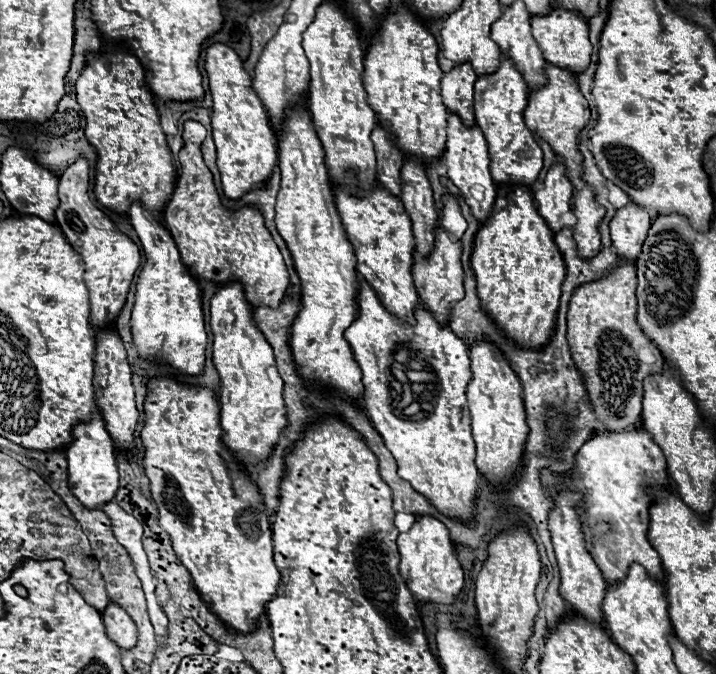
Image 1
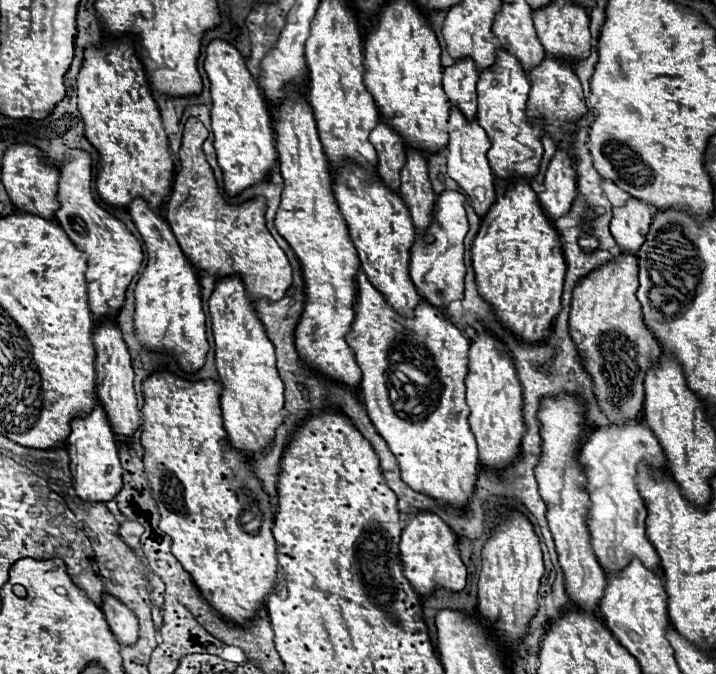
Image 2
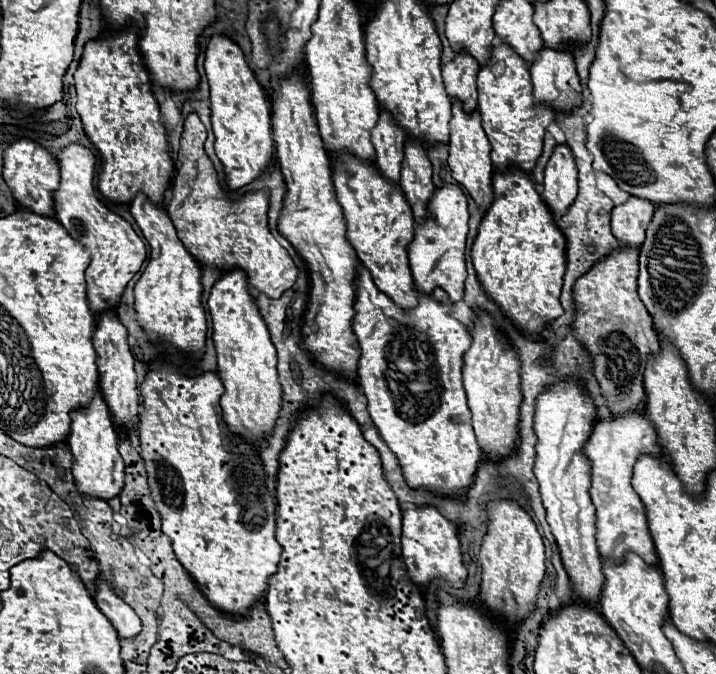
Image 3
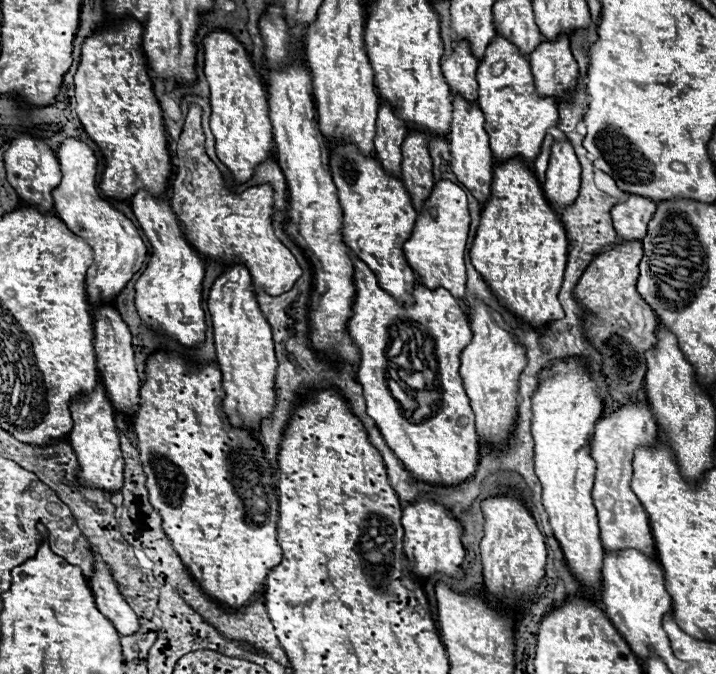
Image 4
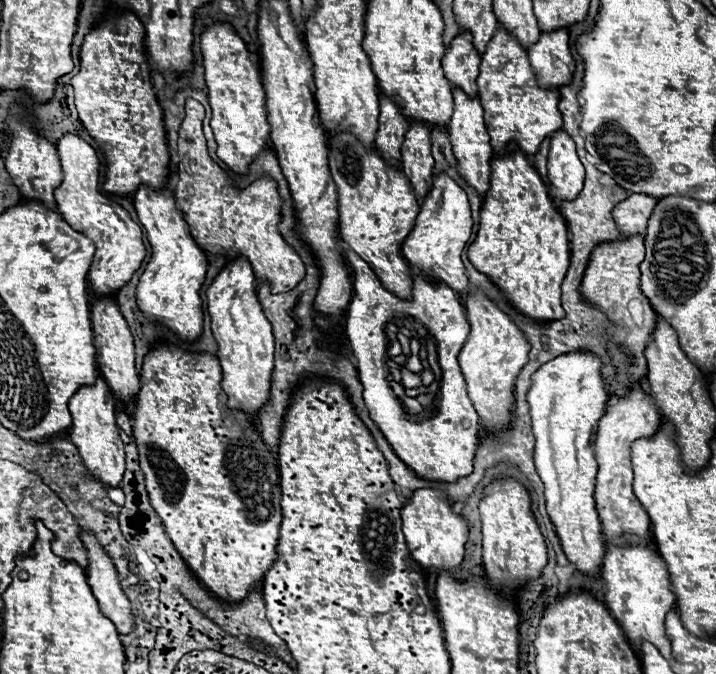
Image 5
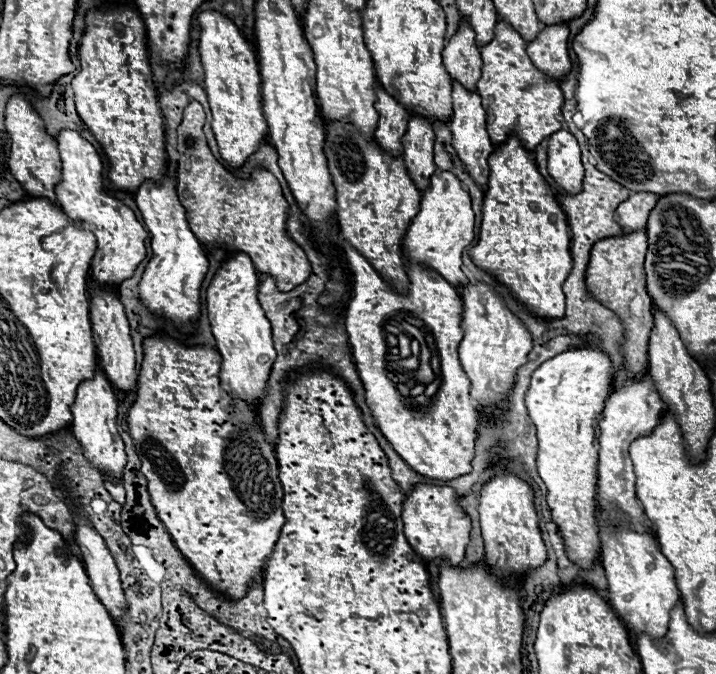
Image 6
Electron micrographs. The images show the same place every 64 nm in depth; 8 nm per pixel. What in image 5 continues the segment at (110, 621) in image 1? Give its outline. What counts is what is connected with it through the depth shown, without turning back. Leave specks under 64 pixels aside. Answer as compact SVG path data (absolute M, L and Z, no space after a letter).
M80 532L80 538L88 550L88 584L100 604L100 610L116 624L120 634L130 634L134 630L134 616L130 612L130 602L124 596L114 564L104 554L102 546L98 546L92 534Z

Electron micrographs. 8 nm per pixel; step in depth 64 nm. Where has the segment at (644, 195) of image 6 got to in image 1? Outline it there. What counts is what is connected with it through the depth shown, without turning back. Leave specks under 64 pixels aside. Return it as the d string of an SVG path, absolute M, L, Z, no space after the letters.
M632 202L616 212L610 220L610 238L620 260L636 260L640 256L650 222L650 214Z

